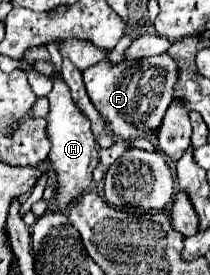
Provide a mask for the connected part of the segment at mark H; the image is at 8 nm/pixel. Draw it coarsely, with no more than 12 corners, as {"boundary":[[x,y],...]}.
{"boundary":[[52,78],[48,160],[66,210],[98,164],[90,118],[64,78]]}

